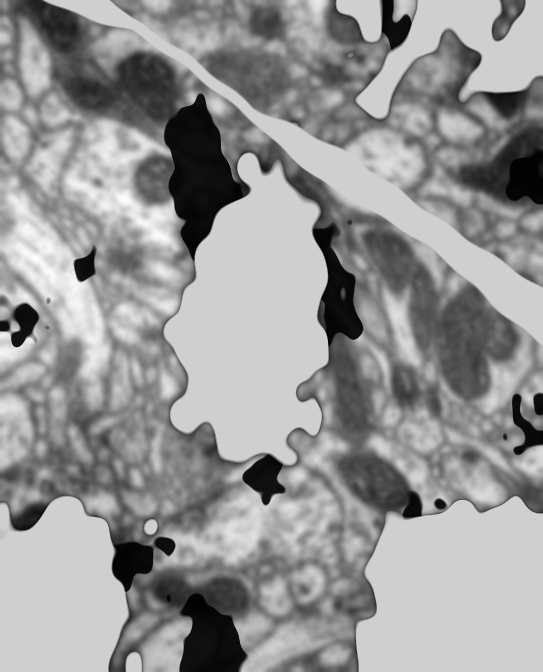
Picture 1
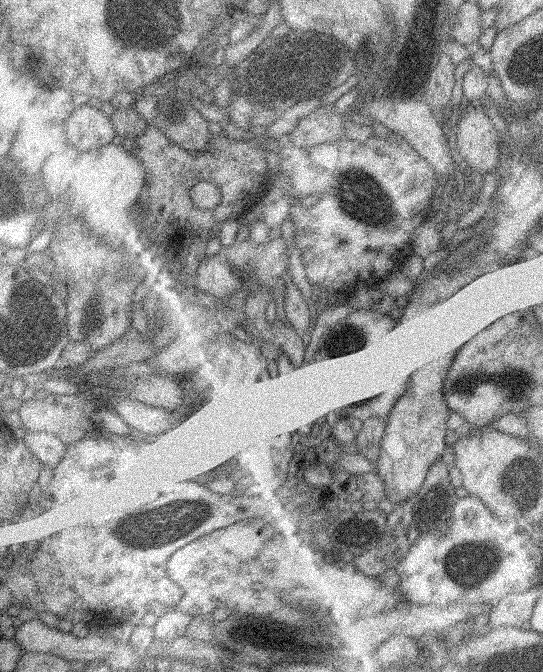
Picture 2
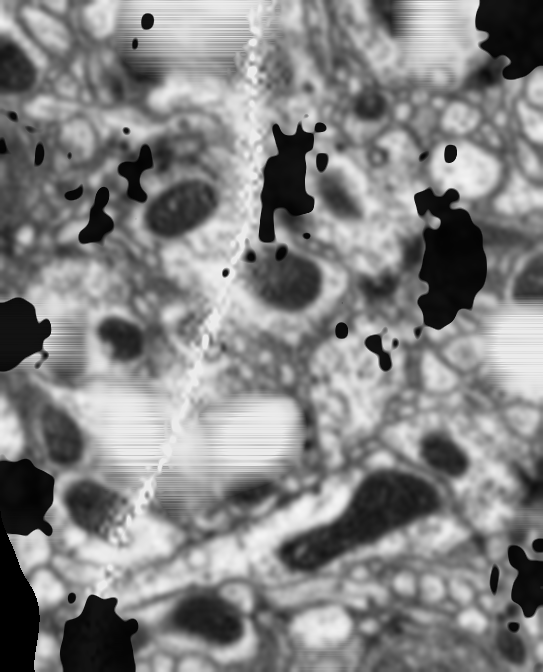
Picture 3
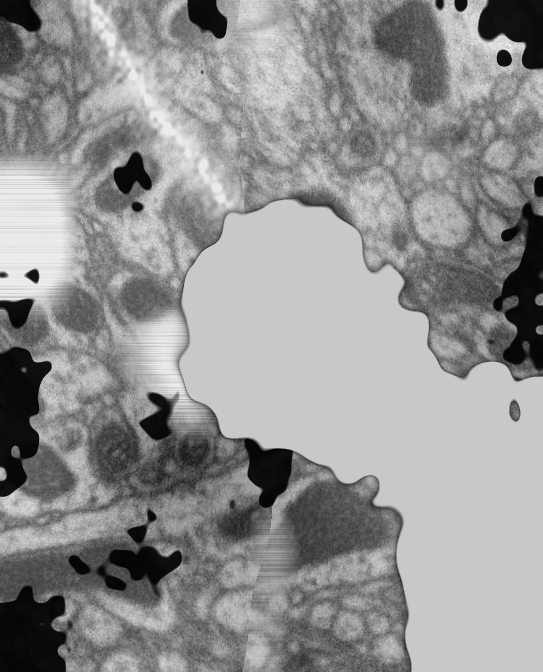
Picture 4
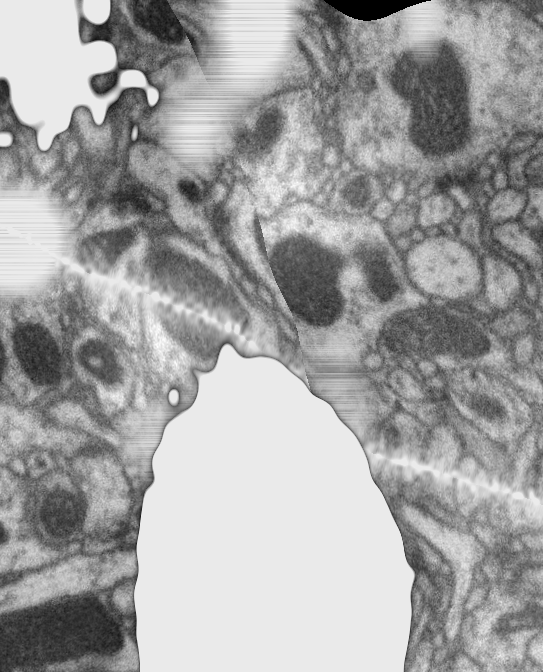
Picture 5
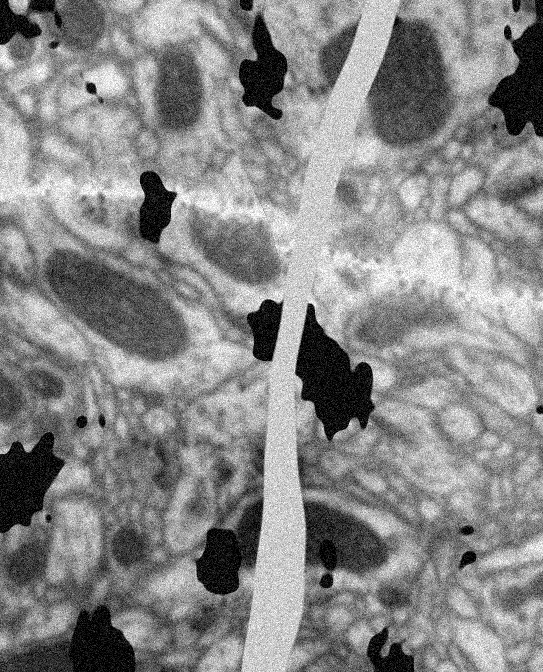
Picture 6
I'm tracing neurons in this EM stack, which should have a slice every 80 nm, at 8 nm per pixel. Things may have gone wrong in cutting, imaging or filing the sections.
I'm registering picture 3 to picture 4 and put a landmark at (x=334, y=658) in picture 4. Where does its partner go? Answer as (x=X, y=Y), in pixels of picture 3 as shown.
(x=423, y=625)

